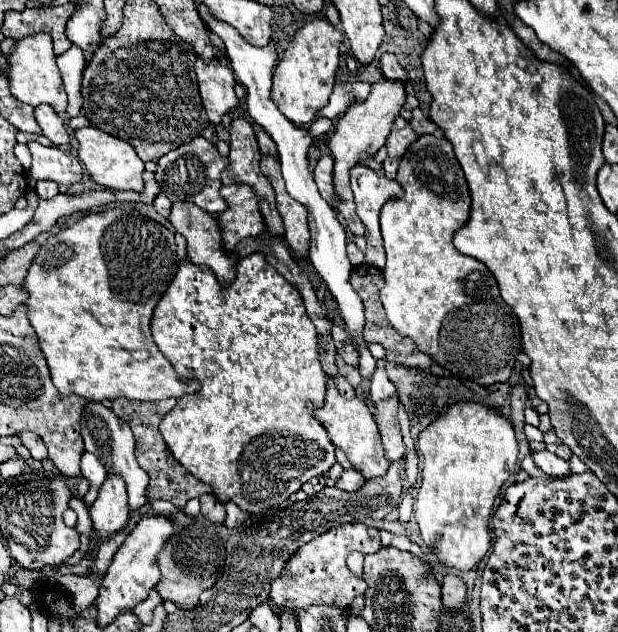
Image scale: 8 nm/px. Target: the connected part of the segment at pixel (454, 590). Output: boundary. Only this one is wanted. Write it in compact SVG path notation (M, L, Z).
M446 573L442 577L442 603L446 609L462 607L466 599L466 583L456 573Z

